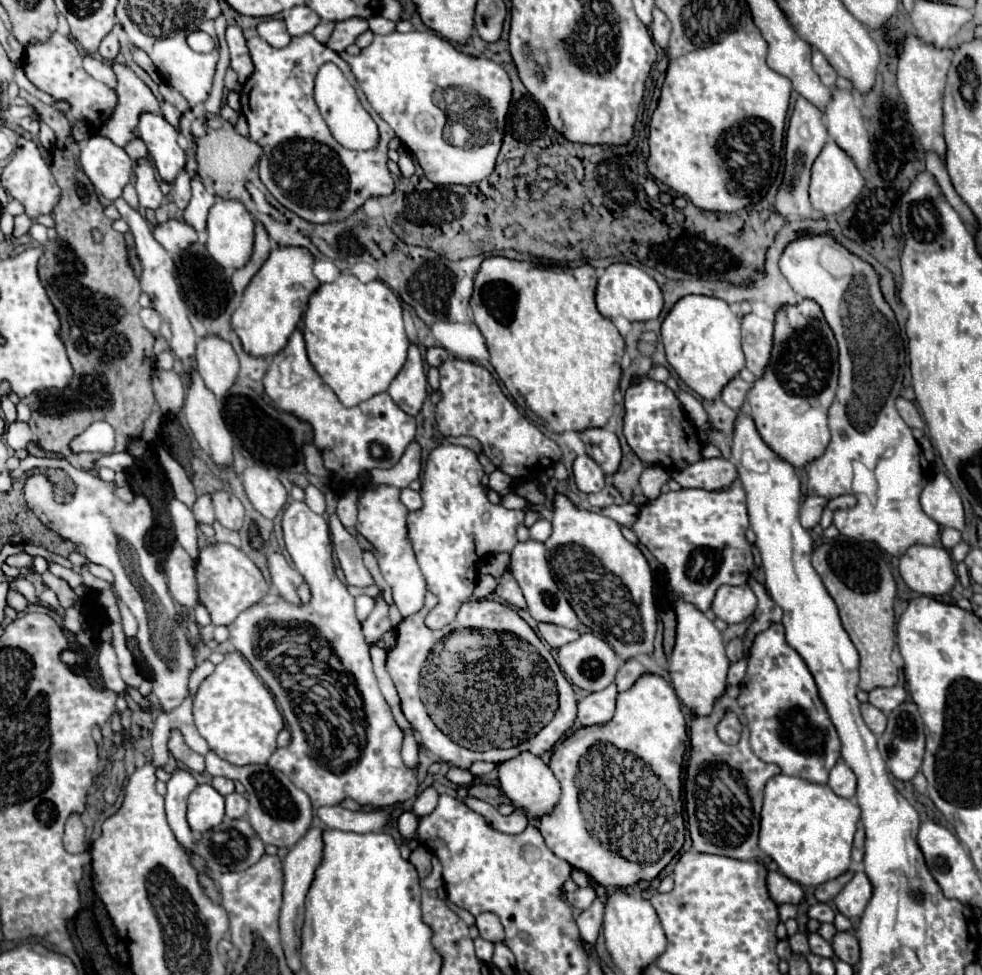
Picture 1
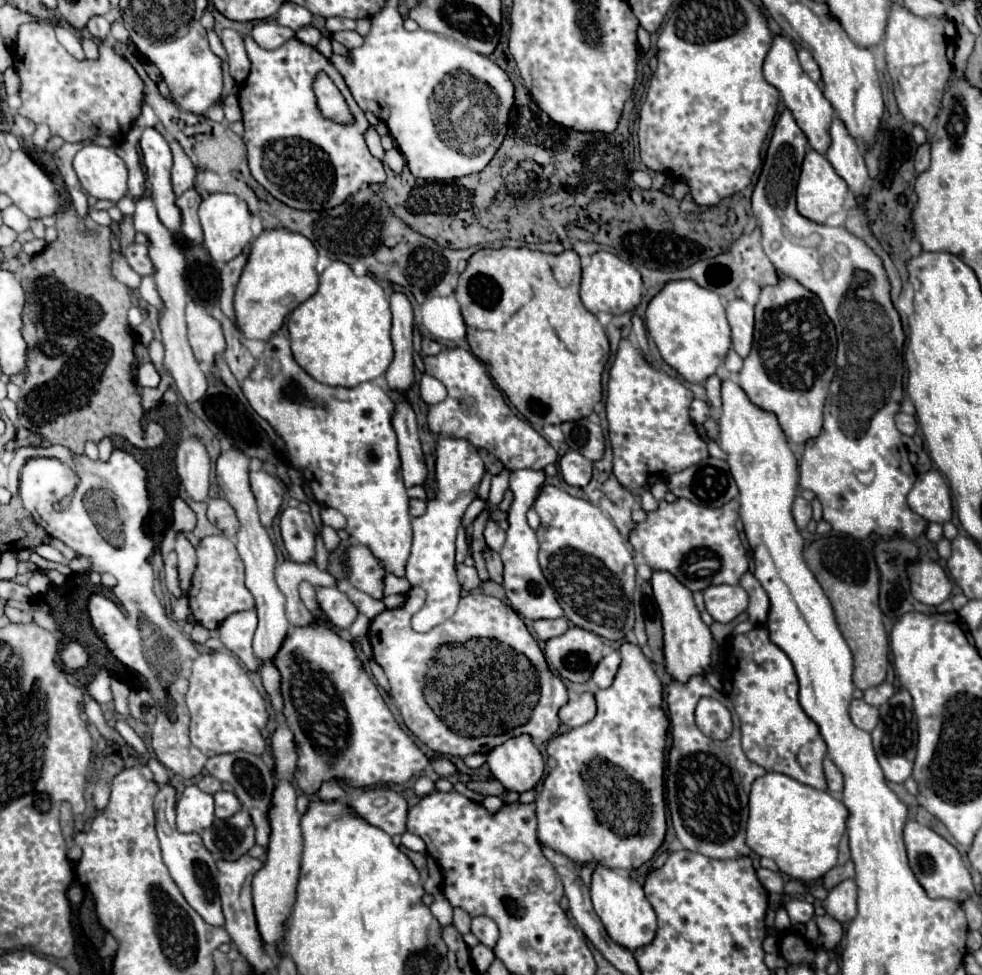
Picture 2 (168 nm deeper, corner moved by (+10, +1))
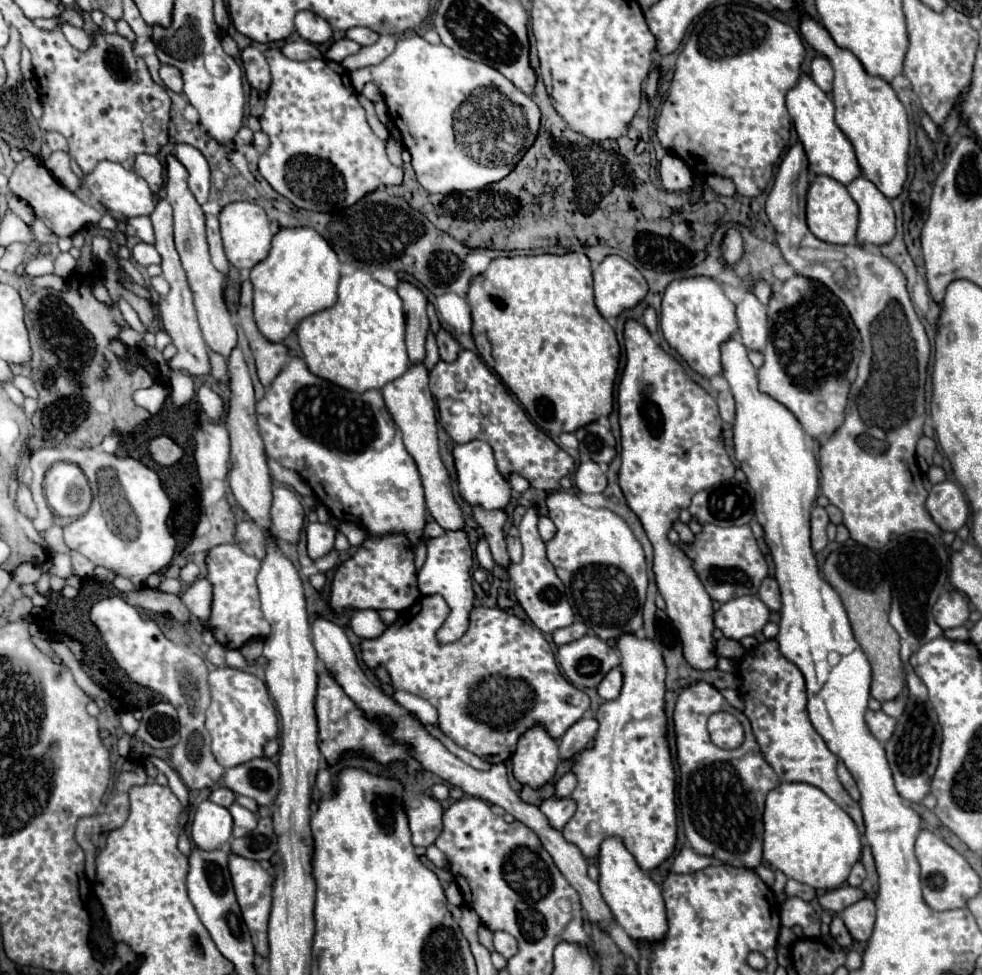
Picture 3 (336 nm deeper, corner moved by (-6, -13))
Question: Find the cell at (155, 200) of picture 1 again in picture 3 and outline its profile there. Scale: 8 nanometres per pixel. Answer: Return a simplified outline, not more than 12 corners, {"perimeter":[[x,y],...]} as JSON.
{"perimeter":[[138,155],[134,171],[158,193],[164,183],[162,165],[154,155]]}

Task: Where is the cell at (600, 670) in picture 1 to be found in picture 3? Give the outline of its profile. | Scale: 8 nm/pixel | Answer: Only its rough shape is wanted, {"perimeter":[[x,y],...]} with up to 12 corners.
{"perimeter":[[584,635],[558,649],[576,687],[598,687],[620,663],[600,637]]}

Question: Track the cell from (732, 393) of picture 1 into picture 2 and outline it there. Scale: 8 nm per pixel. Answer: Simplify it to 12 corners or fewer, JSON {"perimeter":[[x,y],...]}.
{"perimeter":[[718,375],[708,377],[706,391],[708,401],[714,407],[722,405],[720,387],[722,379]]}

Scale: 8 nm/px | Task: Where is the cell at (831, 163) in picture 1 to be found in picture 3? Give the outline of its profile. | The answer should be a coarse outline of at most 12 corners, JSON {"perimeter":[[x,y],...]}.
{"perimeter":[[818,175],[806,193],[812,235],[846,245],[858,211],[842,183]]}

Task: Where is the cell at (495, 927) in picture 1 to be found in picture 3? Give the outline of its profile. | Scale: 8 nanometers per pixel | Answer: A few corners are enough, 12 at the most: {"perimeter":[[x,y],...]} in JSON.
{"perimeter":[[494,933],[494,949],[506,959],[516,955],[518,943],[510,933]]}

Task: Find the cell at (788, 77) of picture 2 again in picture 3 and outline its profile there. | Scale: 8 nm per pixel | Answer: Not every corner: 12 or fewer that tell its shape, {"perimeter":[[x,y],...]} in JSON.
{"perimeter":[[808,75],[788,91],[808,169],[842,185],[860,175],[832,99]]}

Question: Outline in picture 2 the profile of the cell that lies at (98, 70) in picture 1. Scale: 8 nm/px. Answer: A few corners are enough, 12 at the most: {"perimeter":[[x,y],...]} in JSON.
{"perimeter":[[56,27],[56,37],[78,61],[84,61],[80,37],[70,27]]}

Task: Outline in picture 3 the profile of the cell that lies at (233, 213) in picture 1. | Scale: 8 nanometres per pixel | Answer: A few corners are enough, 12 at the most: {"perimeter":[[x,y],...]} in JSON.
{"perimeter":[[250,201],[220,215],[228,261],[260,263],[272,243],[264,209]]}

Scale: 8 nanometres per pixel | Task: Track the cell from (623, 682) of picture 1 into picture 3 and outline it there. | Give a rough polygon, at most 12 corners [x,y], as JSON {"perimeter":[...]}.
{"perimeter":[[614,667],[598,685],[598,695],[616,699],[622,687],[622,671]]}

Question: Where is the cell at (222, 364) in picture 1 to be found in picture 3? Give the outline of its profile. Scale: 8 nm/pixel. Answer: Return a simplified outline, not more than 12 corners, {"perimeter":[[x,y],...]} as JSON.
{"perimeter":[[168,157],[174,241],[202,337],[228,357],[236,329],[188,171]]}

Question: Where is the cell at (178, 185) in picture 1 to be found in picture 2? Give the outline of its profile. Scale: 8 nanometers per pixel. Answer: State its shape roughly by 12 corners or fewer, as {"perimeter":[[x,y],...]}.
{"perimeter":[[172,141],[172,187],[180,197],[194,187],[196,169],[182,147]]}

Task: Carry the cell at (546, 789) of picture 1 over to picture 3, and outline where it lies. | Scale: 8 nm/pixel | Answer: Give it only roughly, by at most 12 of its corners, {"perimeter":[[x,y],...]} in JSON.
{"perimeter":[[542,725],[518,739],[514,777],[538,789],[552,781],[558,741]]}

